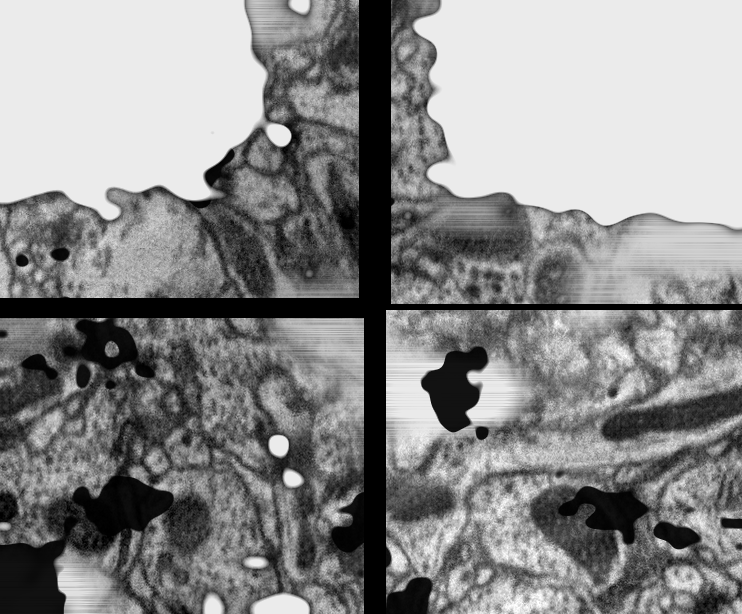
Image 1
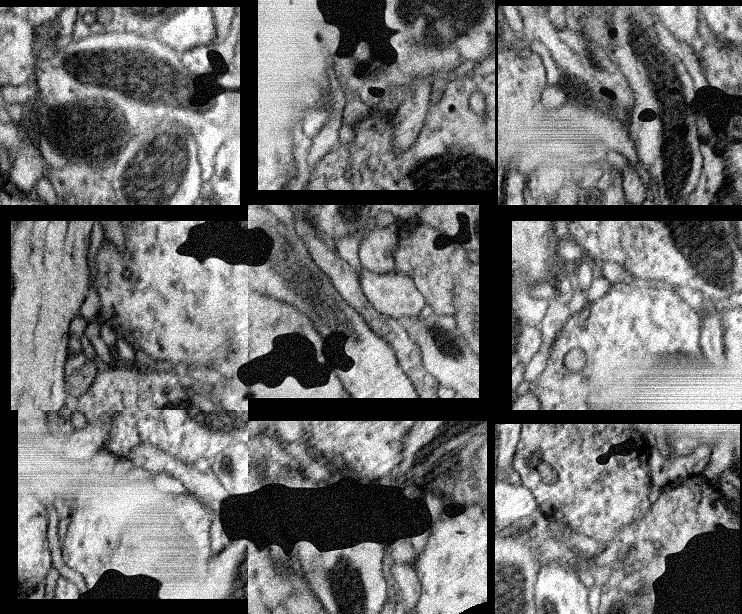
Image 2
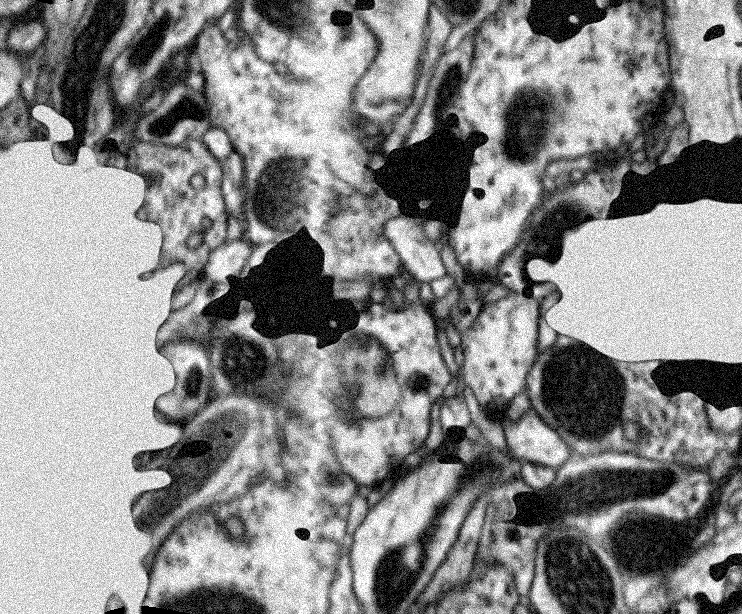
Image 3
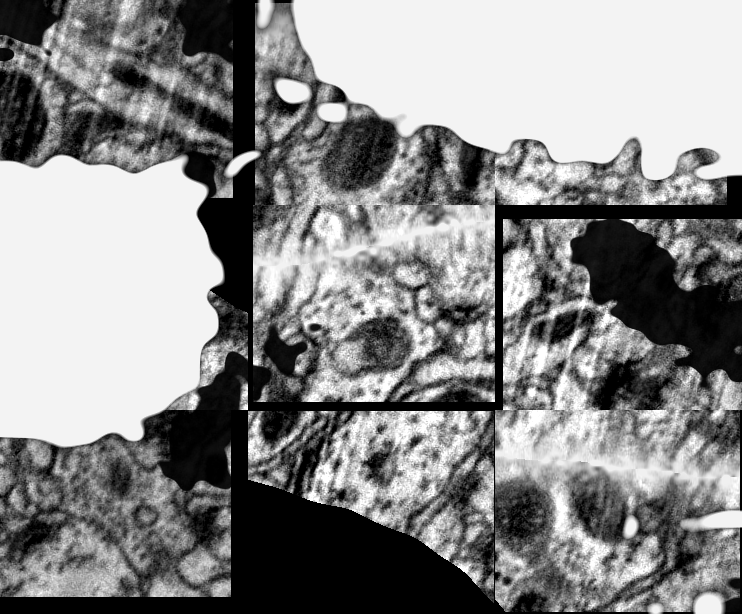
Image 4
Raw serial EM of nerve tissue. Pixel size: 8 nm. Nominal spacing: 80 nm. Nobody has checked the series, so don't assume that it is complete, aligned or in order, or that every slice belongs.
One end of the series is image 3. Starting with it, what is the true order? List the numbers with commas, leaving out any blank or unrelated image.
3, 2, 1, 4

